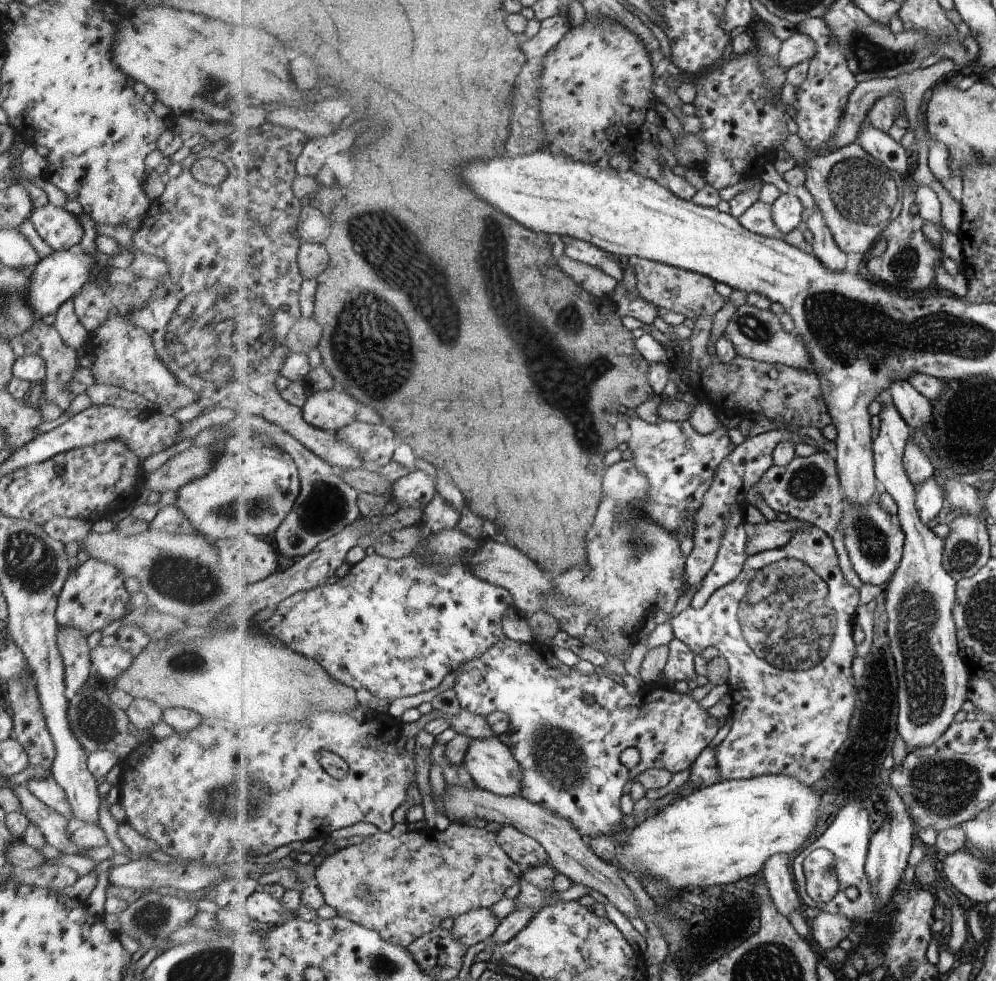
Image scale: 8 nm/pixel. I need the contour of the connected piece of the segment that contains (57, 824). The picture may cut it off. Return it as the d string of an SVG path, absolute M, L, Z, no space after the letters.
M15 785L13 794L18 797L20 812L39 829L49 845L54 846L62 854L82 855L86 849L76 847L66 835L66 821L63 815L34 797L26 785Z

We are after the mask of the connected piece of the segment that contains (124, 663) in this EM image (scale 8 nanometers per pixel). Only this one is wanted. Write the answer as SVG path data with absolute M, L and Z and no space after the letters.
M115 645L95 646L90 652L91 668L105 680L115 680L129 668L133 659L129 652Z

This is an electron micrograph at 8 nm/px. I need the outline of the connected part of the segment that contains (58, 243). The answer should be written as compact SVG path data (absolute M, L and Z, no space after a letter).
M47 203L41 208L33 208L28 217L37 236L53 251L76 249L83 236L77 216L62 207Z

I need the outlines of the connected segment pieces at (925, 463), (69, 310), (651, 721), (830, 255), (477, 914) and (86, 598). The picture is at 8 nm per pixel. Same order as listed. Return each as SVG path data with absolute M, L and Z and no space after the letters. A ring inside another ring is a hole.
M913 433L907 440L904 453L904 468L915 487L917 484L923 484L927 478L931 478L935 473L934 461L921 448L921 444L913 438Z
M72 297L61 303L50 322L68 347L79 350L87 345L89 332L81 326L79 319L75 316Z
M507 637L485 655L461 664L454 674L456 681L453 690L461 710L485 717L494 711L507 715L507 746L524 769L524 789L520 796L537 804L545 804L559 818L569 820L581 836L593 839L617 834L618 846L625 844L626 834L629 833L621 830L621 798L625 784L653 768L663 768L673 773L690 769L720 729L719 720L709 712L709 708L702 708L699 701L691 698L691 691L680 694L665 684L653 682L633 694L624 684L617 684L610 675L604 675L599 670L587 675L575 667L565 666L553 654L550 645L535 639L523 643ZM589 698L594 698L592 704L587 702ZM627 748L635 748L640 753L639 763L630 769L621 762L621 754Z
M815 201L815 214L809 222L809 228L815 232L815 250L814 256L817 256L827 268L831 268L833 272L845 272L847 268L847 254L839 248L831 228L827 225L827 220L823 216L823 210L819 208L819 204Z
M477 908L455 919L450 932L461 944L470 947L489 941L500 923L492 908Z
M89 557L80 565L70 569L56 600L54 617L59 629L73 627L86 637L100 631L113 620L119 620L129 611L129 597L123 587L122 574L112 565Z

